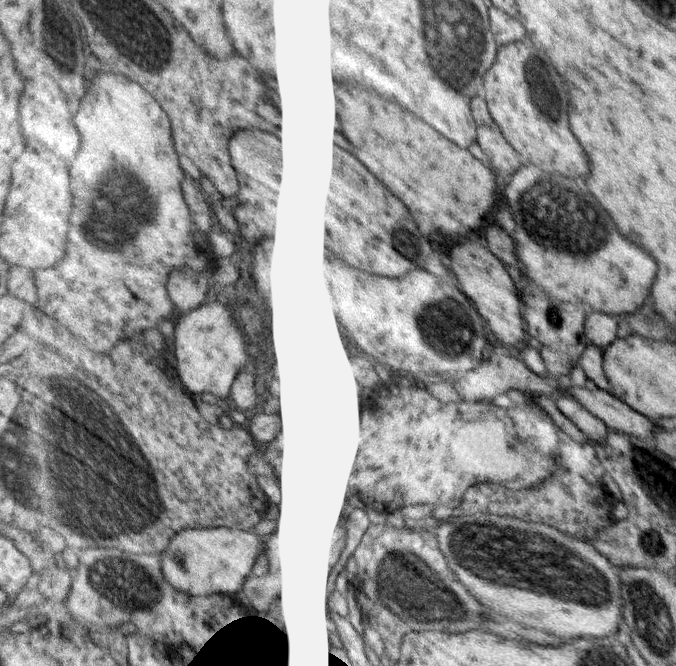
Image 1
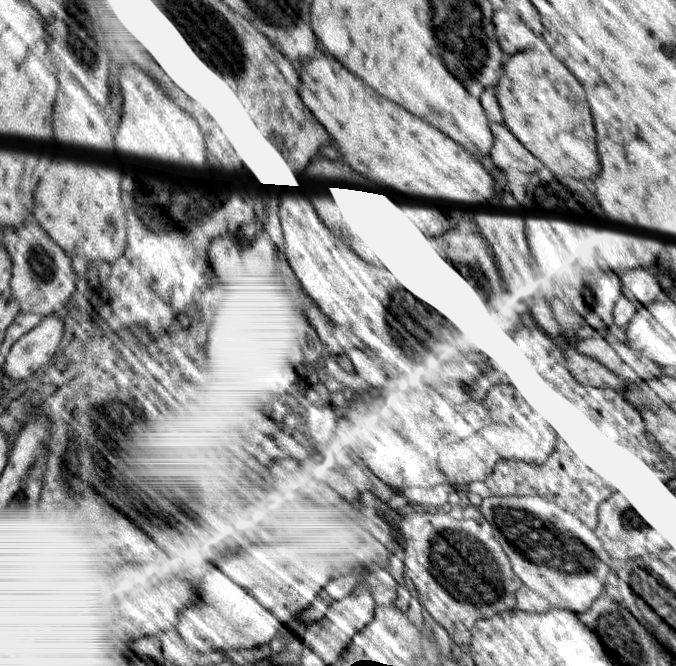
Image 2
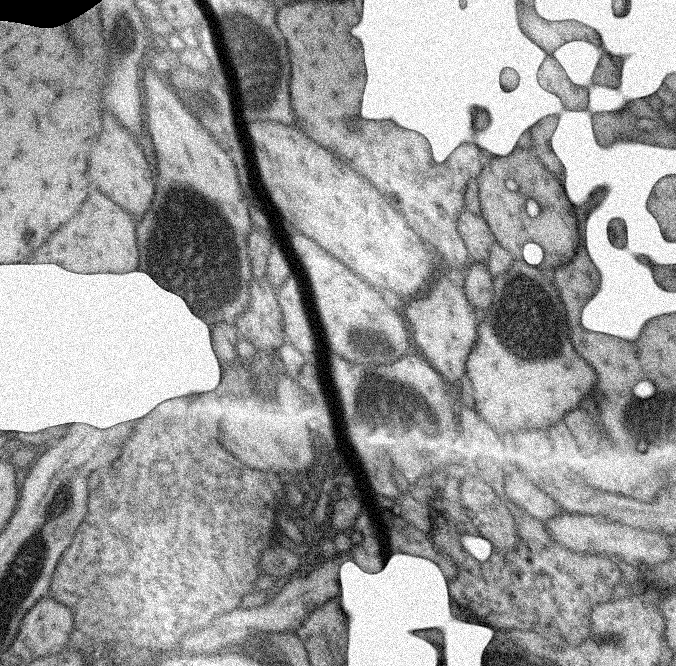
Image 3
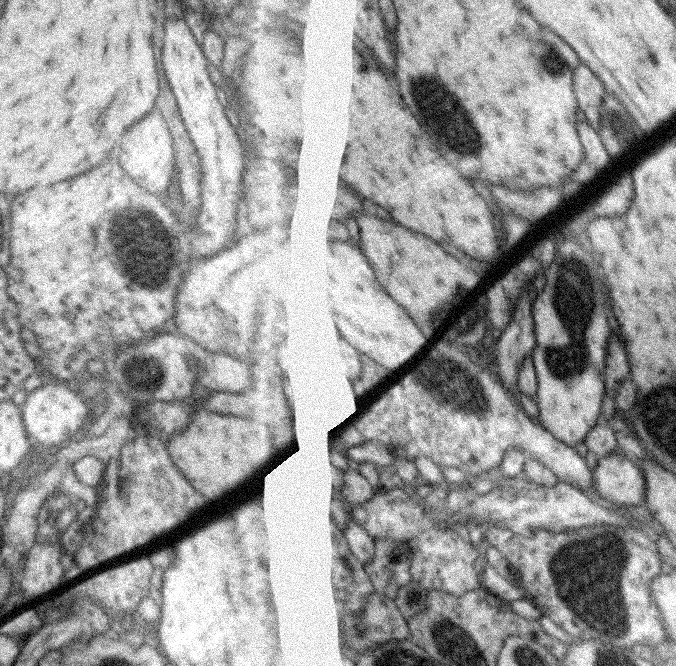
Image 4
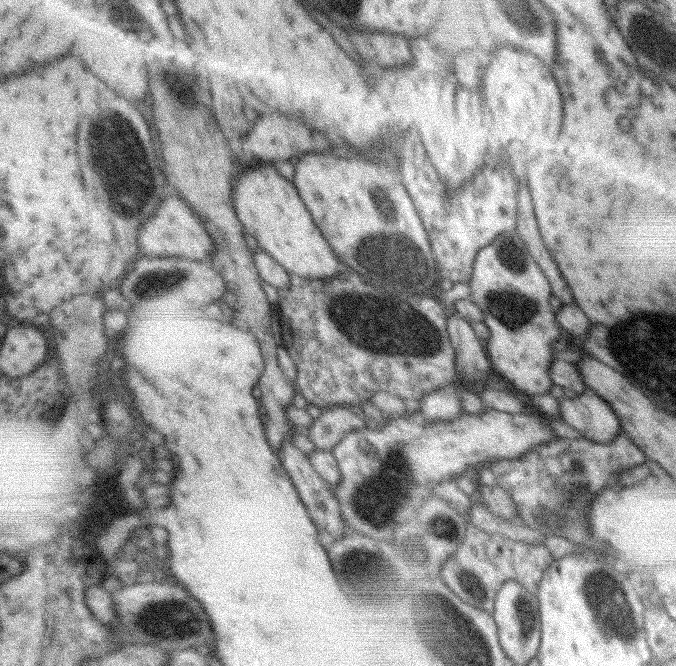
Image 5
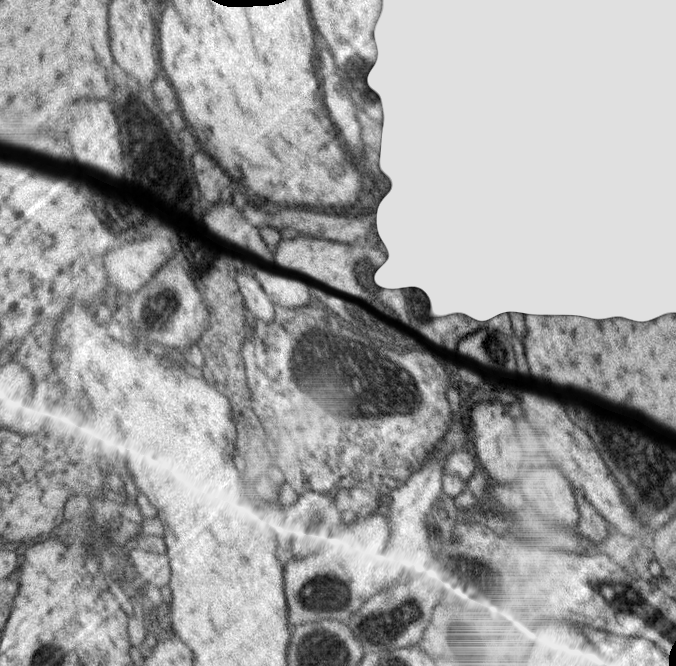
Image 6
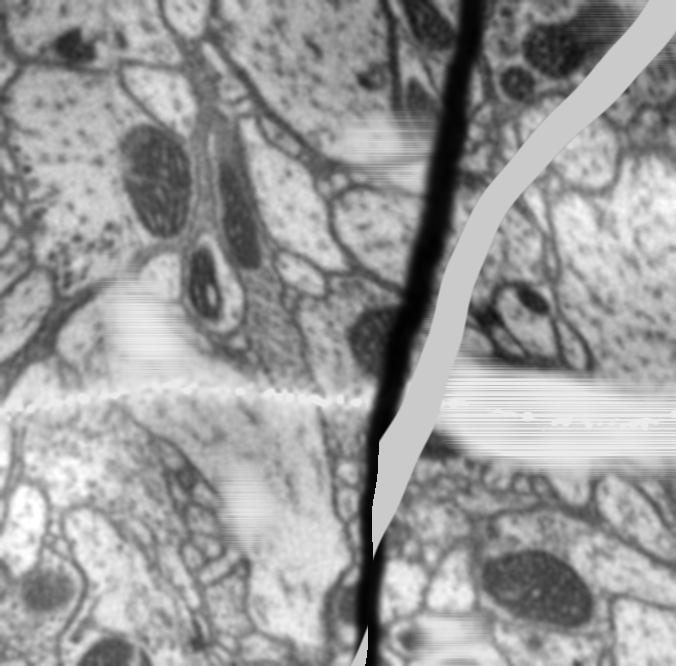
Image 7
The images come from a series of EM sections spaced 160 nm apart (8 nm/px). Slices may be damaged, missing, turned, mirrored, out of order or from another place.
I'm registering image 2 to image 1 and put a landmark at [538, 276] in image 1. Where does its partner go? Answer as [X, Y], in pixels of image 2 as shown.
[557, 239]

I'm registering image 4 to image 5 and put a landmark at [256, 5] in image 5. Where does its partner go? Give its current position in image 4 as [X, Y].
[357, 81]

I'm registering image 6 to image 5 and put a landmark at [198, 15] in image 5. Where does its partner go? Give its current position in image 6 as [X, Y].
[204, 103]

